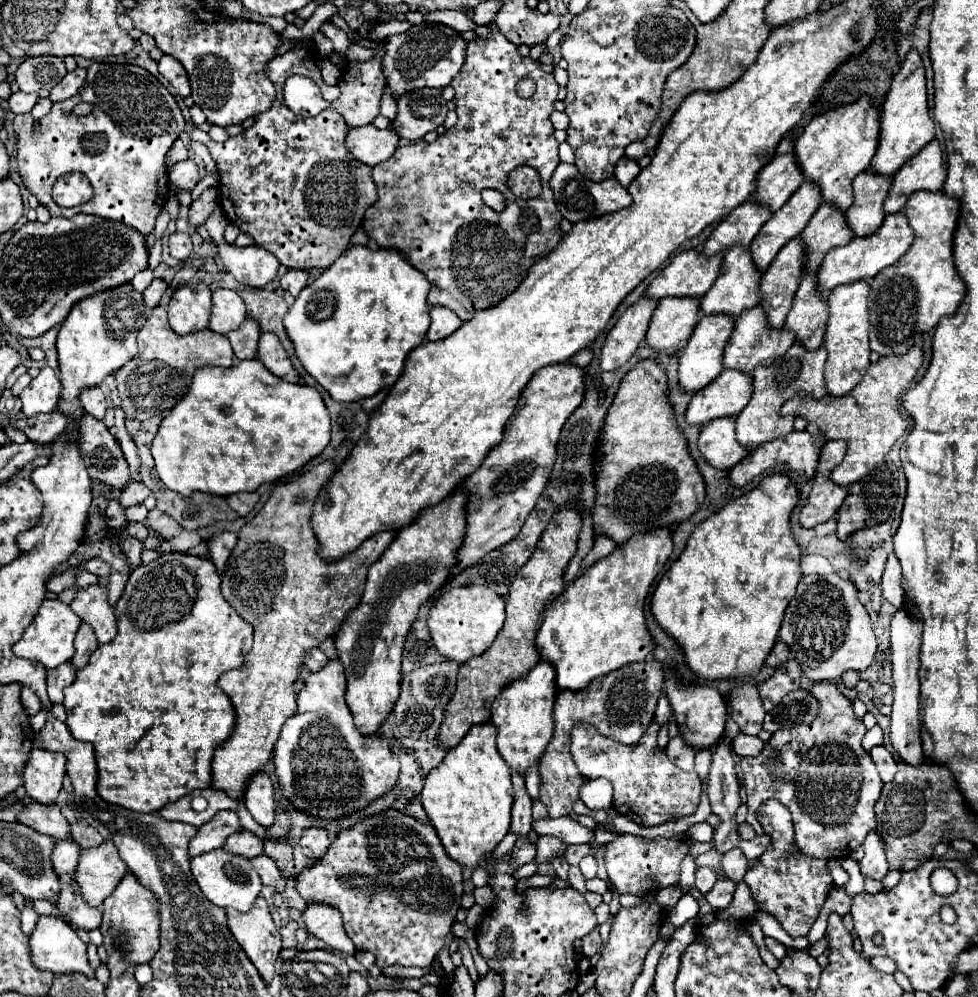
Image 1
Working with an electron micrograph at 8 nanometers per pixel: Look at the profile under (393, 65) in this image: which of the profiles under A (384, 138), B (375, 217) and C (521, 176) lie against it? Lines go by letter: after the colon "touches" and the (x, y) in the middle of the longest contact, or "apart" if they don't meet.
A: apart
B: touches (462, 64)
C: apart

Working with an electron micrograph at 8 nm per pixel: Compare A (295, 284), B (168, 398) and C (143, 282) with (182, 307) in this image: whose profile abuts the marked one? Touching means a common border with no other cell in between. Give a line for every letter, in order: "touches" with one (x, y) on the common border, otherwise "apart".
A: apart
B: touches (177, 332)
C: apart

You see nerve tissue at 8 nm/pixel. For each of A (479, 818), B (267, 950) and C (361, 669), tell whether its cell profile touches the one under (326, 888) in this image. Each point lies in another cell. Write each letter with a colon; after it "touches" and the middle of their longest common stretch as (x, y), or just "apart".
A: touches (444, 846)
B: apart
C: apart

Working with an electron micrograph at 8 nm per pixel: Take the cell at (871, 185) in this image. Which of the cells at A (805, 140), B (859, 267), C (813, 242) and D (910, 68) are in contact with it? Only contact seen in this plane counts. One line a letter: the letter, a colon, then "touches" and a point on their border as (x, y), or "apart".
A: touches (852, 188)
B: touches (874, 231)
C: touches (848, 224)
D: touches (880, 173)

